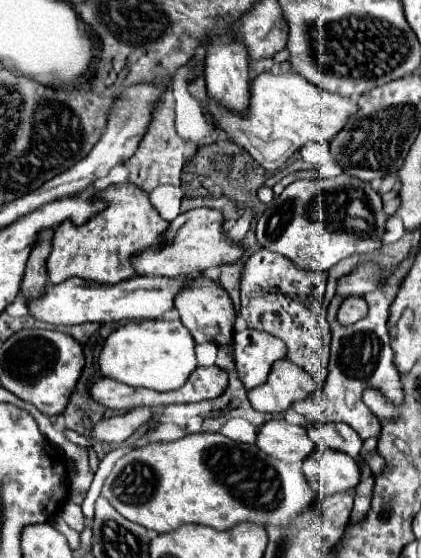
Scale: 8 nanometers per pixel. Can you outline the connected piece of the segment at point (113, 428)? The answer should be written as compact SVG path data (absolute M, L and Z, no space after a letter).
M136 407L128 411L126 415L116 415L116 417L100 421L94 427L94 437L100 441L108 441L108 443L122 443L150 417L152 417L150 407Z

